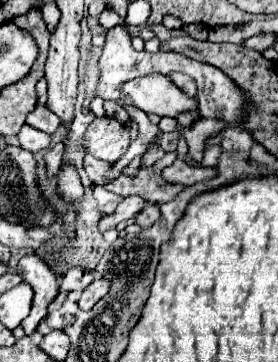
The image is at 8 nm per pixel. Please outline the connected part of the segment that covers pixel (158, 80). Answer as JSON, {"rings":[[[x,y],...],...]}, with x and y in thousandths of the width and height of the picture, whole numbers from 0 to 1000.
{"rings":[[[532,204],[439,232],[432,254],[475,276],[475,287],[525,315],[633,320],[662,304],[705,304],[705,276],[676,271],[647,243],[633,243],[604,210]]]}

